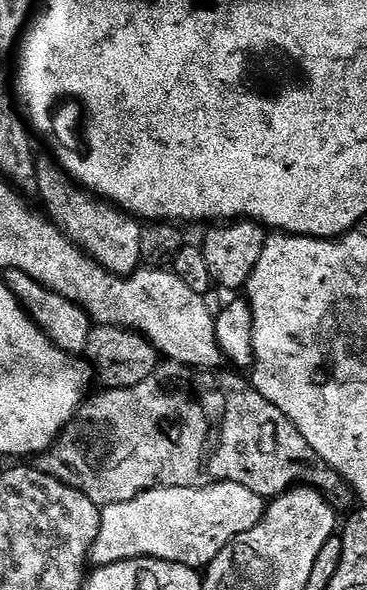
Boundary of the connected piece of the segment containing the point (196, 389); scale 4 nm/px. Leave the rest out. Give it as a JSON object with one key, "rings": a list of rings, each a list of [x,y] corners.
{"rings":[[[161,362],[151,378],[143,378],[139,386],[101,390],[98,396],[82,403],[56,443],[36,457],[35,466],[43,474],[87,494],[99,506],[131,502],[131,498],[156,488],[206,488],[223,482],[247,486],[247,490],[266,498],[282,496],[294,486],[312,486],[334,501],[351,496],[348,483],[311,450],[307,438],[299,434],[279,406],[267,402],[253,383],[241,377],[244,375],[225,371]]]}

